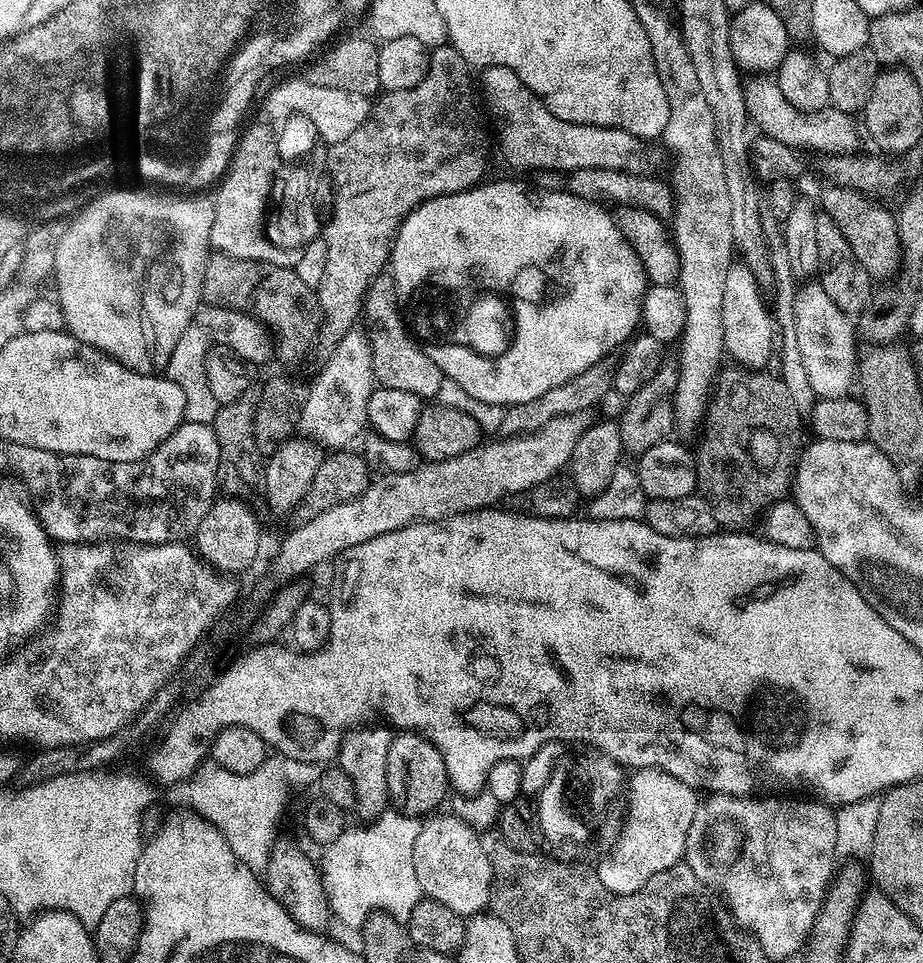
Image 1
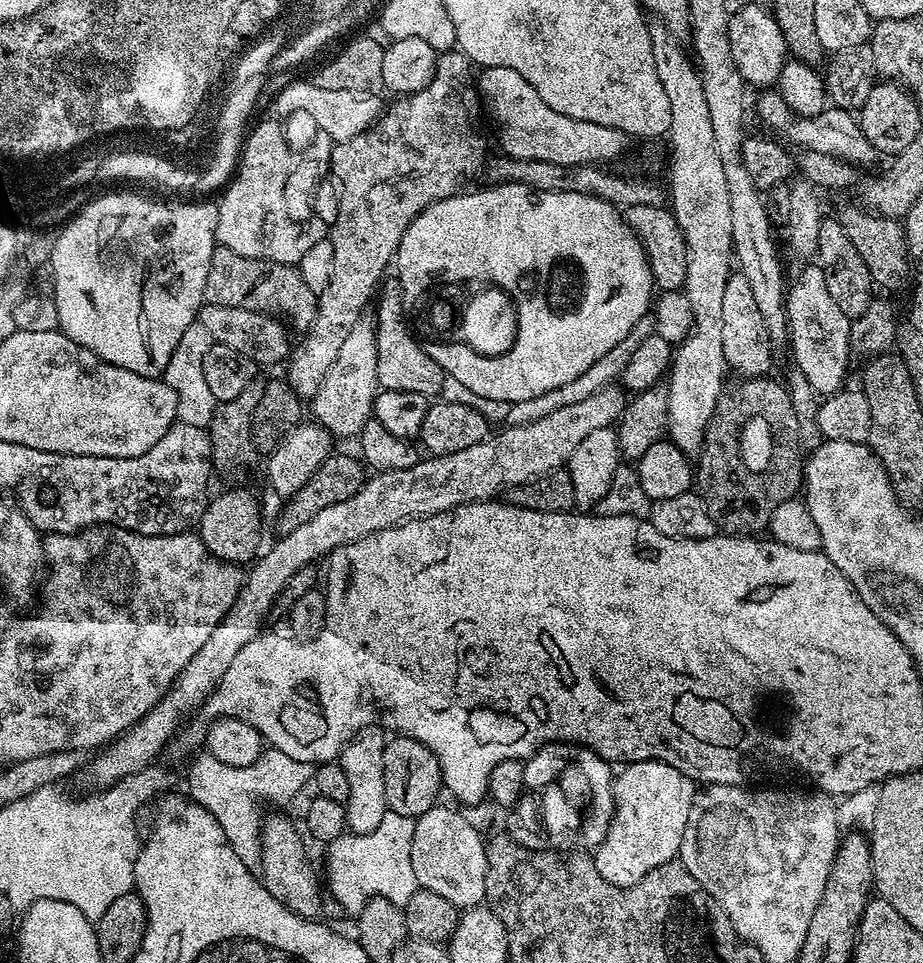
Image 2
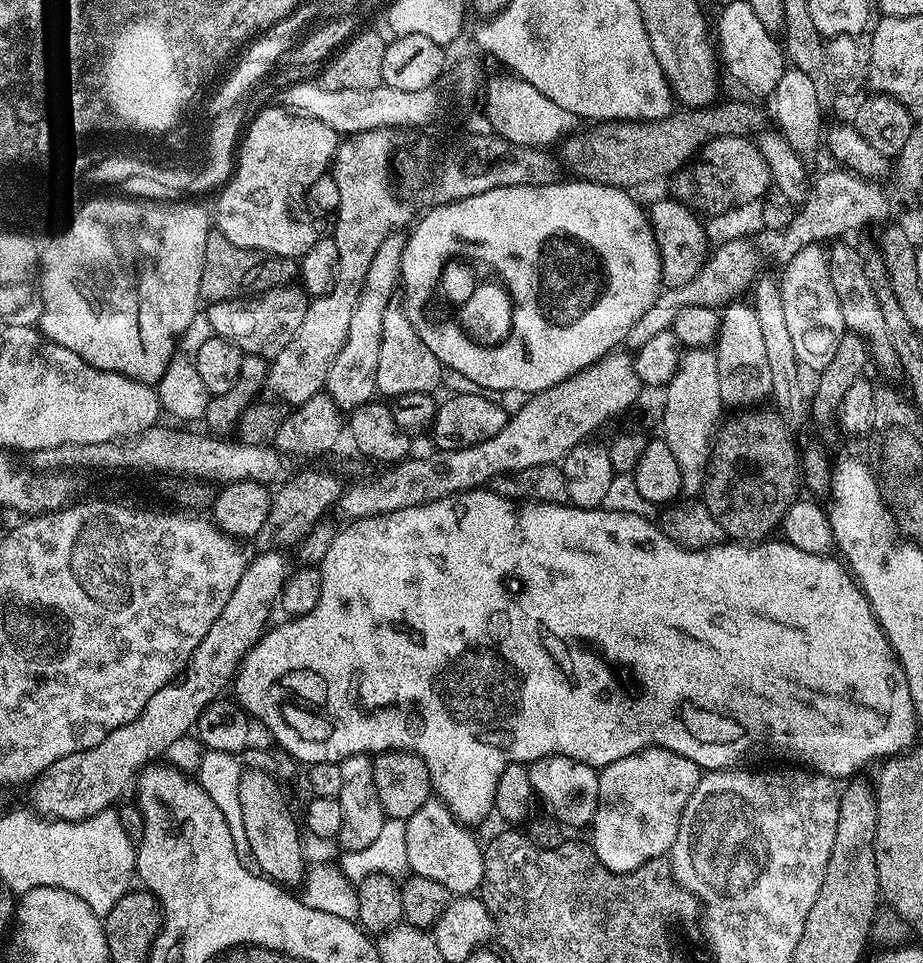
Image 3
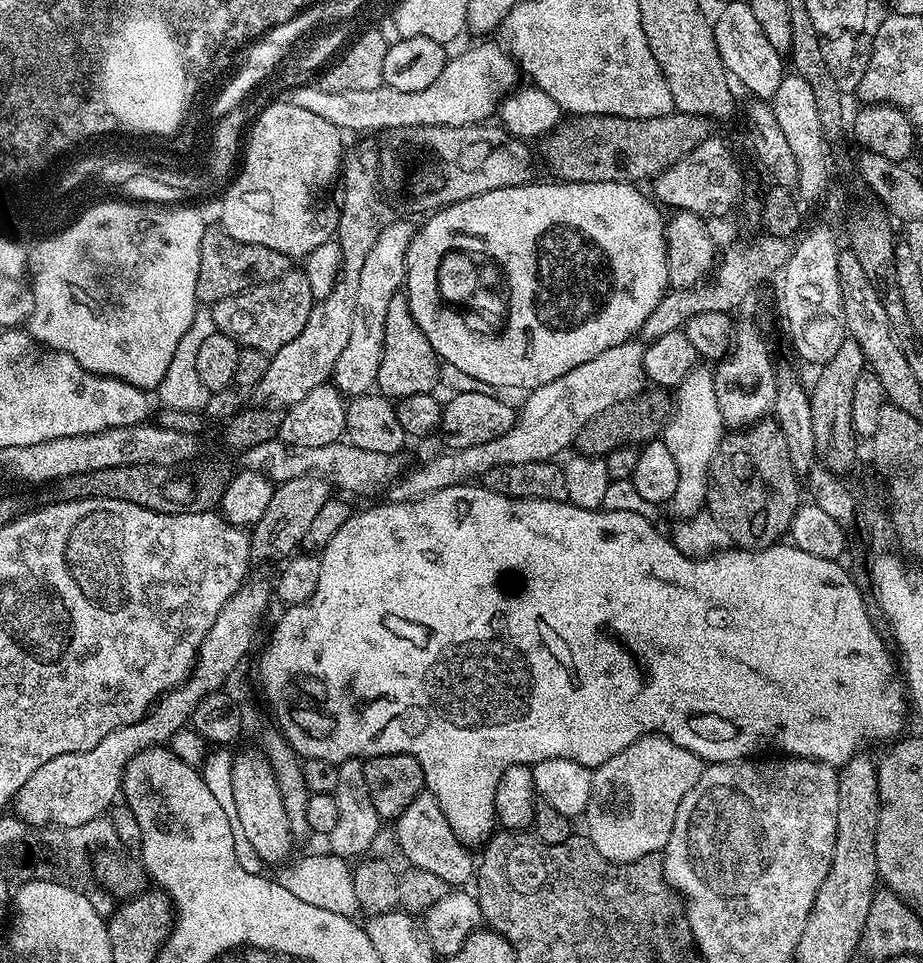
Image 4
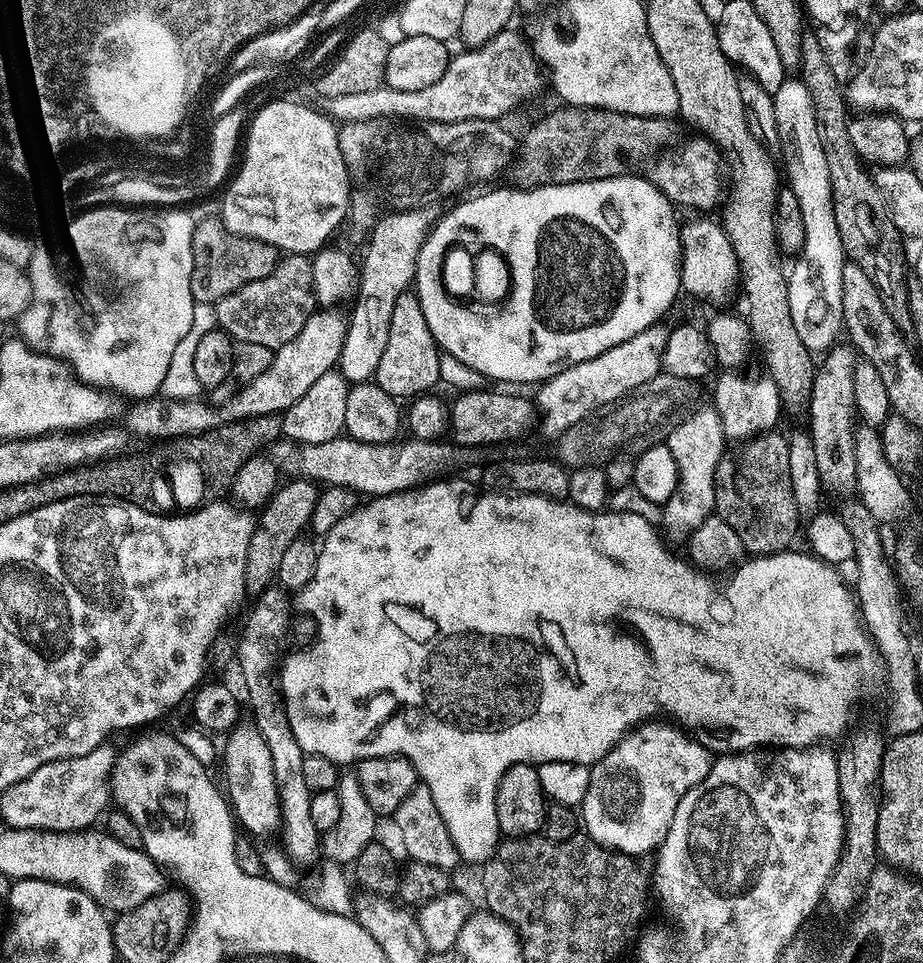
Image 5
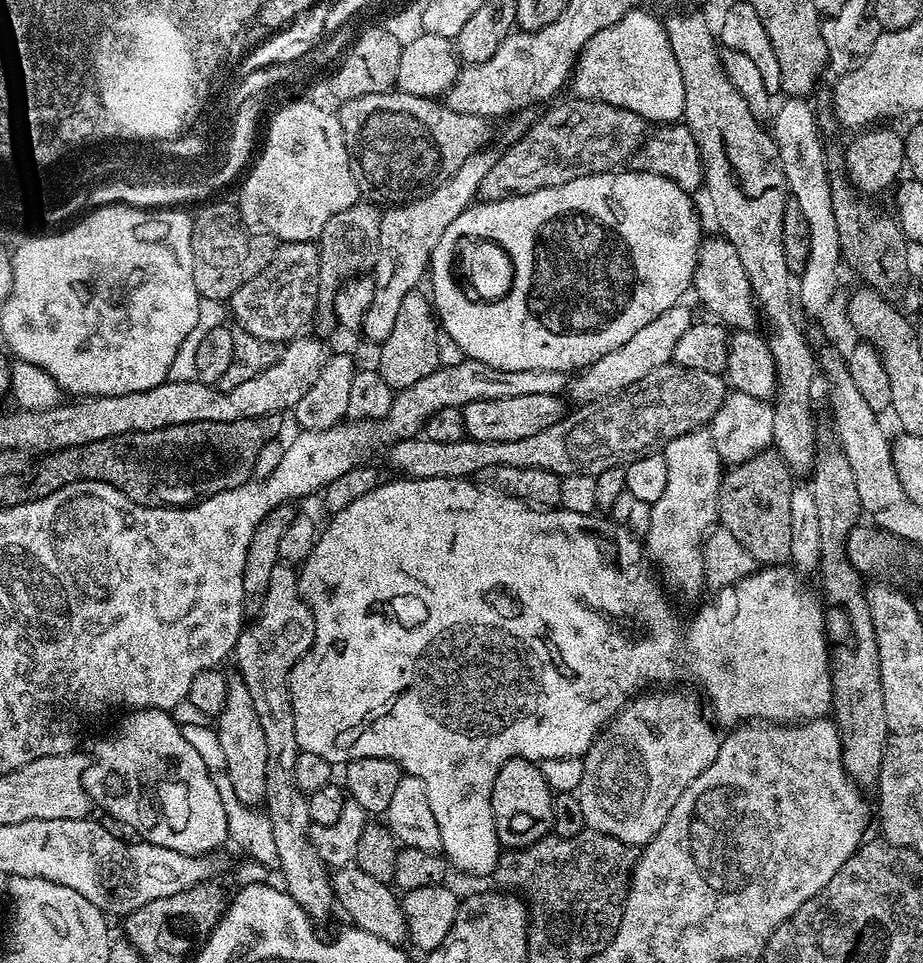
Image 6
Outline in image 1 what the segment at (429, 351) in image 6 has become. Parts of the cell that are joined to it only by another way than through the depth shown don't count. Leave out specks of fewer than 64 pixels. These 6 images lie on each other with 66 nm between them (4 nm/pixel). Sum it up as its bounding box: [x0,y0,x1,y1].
[362,274,445,398]

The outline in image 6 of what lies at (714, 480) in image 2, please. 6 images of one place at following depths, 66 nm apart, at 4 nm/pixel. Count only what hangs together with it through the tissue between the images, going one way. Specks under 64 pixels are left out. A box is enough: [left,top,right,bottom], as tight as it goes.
[716,450,794,566]

